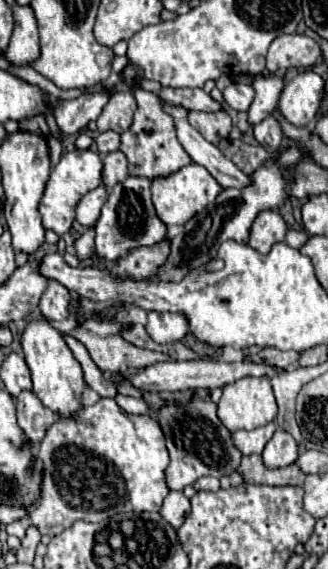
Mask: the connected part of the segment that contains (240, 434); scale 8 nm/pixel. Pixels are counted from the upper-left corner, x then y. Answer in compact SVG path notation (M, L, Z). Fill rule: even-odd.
M272 421L258 429L236 431L232 433L232 437L234 437L236 447L242 451L242 455L252 455L252 453L262 453L262 449L266 447L266 441L270 441L274 431L276 431L276 423Z

